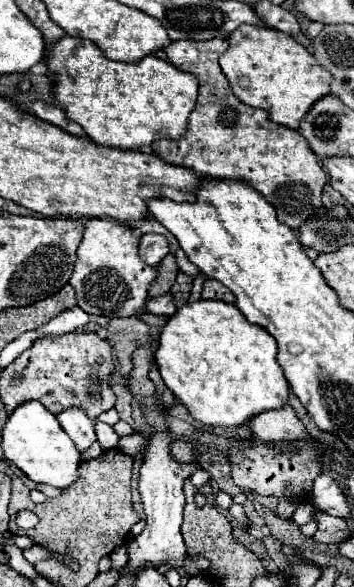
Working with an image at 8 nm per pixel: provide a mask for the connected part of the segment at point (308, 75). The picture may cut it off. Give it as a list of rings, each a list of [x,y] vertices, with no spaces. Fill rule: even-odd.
[[[240,25],[228,37],[228,49],[220,55],[220,67],[242,103],[268,111],[272,121],[292,129],[298,129],[308,109],[330,93],[332,83],[330,73],[300,43],[270,27]]]

